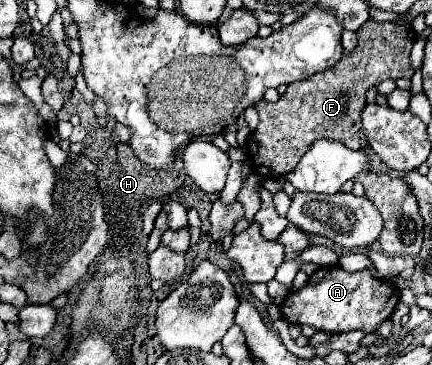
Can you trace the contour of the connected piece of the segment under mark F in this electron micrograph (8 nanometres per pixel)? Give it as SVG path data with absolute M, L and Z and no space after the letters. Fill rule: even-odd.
M369 19L357 31L357 39L355 51L343 53L335 67L287 85L287 91L277 103L259 101L255 105L259 124L255 133L249 135L251 141L247 139L247 159L255 173L265 177L287 175L299 163L301 155L305 155L317 139L325 137L335 139L349 149L361 149L357 131L361 127L365 93L385 79L413 77L409 51L415 35L411 27L397 23L377 23ZM269 155L281 155L281 163Z

